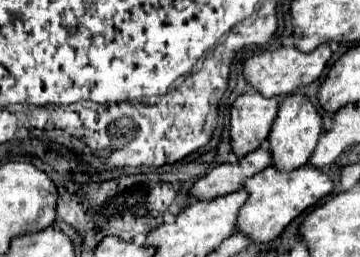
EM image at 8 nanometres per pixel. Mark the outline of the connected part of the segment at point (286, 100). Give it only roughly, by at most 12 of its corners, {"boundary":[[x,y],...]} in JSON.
{"boundary":[[302,91],[284,95],[270,131],[282,171],[310,161],[322,113]]}

